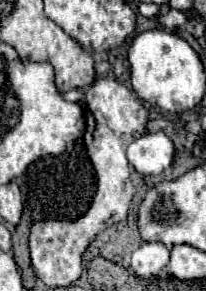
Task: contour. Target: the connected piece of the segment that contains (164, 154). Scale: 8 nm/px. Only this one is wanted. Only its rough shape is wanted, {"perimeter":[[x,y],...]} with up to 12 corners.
{"perimeter":[[165,132],[143,134],[127,148],[133,168],[161,174],[173,162]]}

